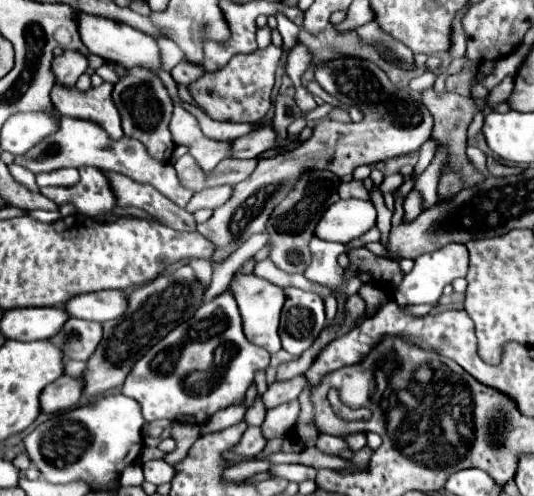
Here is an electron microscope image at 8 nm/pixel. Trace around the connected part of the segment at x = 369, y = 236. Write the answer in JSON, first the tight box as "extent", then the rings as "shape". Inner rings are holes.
{"extent":[345,226,381,249],"shape":[[[375,226],[361,237],[357,237],[357,239],[353,239],[353,241],[349,241],[345,247],[349,247],[349,249],[355,249],[355,247],[361,247],[367,243],[378,242],[380,239],[381,233]]]}

